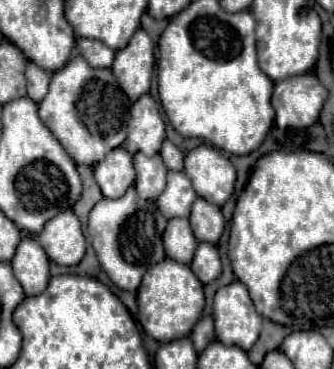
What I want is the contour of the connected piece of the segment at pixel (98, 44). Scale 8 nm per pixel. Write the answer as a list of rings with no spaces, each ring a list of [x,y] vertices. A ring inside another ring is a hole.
[[[76,39],[76,53],[82,55],[92,67],[110,67],[114,61],[114,51],[98,39]]]

